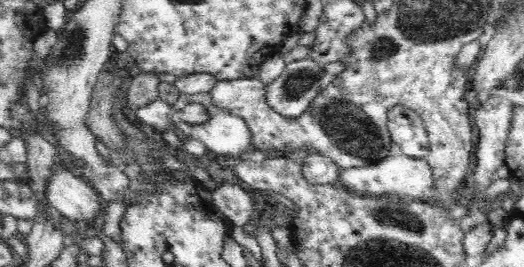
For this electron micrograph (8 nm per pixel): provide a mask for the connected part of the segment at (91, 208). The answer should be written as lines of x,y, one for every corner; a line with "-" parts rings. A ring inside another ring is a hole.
62,165
49,179
46,203
66,218
93,221
101,215
101,194
88,181

